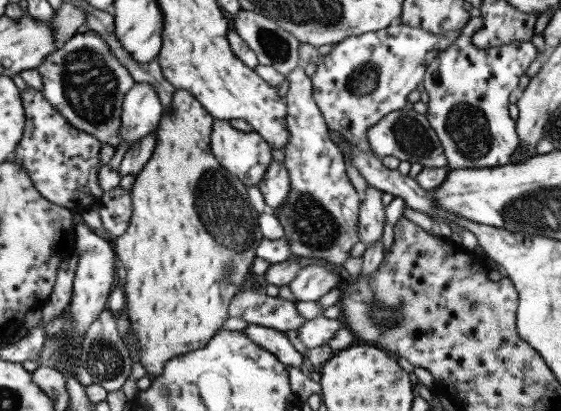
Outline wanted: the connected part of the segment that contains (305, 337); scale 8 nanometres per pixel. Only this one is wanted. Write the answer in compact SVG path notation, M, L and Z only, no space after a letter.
M322 315L313 320L308 320L304 325L300 326L296 334L305 348L310 350L318 346L328 345L328 341L334 338L336 333L344 326L346 325L343 324L341 318L330 320L330 318Z

